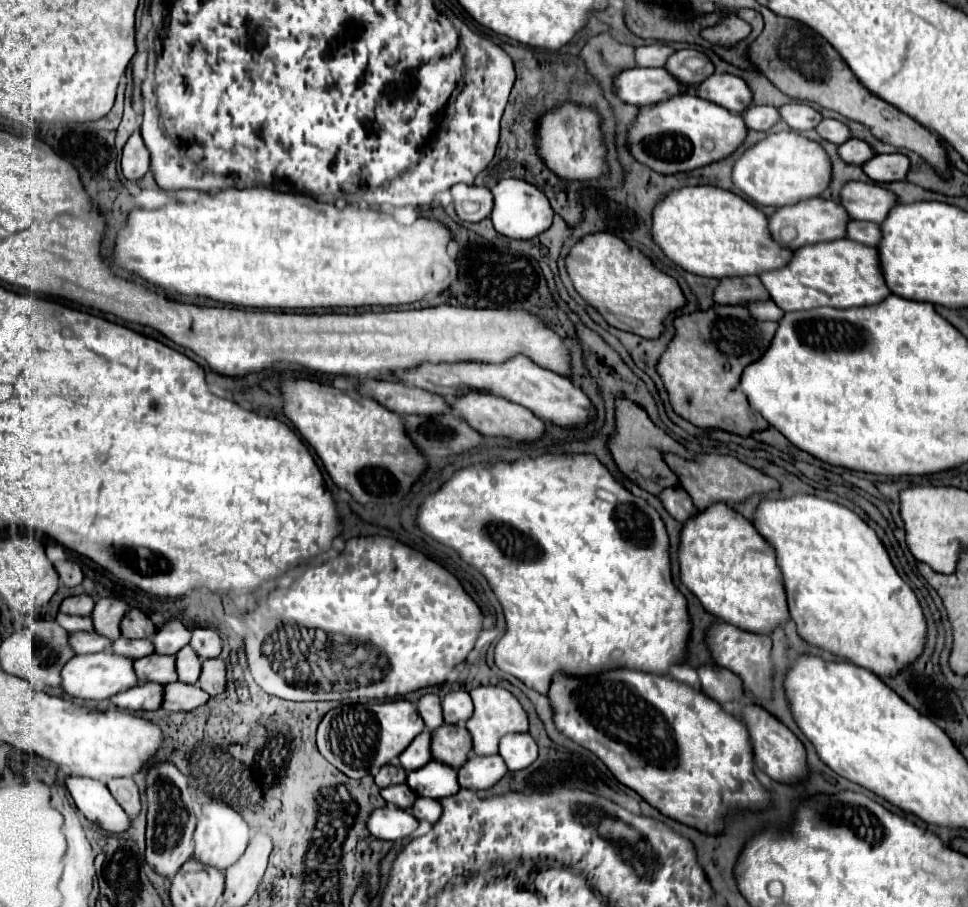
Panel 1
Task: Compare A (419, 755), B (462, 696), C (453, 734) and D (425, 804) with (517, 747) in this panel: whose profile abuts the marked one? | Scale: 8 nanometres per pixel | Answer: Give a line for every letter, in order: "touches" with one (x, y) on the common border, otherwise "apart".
A: apart
B: apart
C: apart
D: apart

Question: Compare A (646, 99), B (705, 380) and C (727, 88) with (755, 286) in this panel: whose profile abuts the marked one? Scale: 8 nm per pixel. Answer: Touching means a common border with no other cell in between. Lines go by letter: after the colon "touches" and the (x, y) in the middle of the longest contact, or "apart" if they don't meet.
A: apart
B: touches (730, 305)
C: apart

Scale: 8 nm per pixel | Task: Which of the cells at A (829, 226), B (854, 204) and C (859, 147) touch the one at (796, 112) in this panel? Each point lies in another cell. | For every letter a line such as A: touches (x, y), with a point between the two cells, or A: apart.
A: apart
B: apart
C: apart

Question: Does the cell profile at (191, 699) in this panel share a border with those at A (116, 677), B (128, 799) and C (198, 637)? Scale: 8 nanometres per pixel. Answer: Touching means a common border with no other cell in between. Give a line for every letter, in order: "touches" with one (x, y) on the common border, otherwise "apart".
A: apart
B: apart
C: apart

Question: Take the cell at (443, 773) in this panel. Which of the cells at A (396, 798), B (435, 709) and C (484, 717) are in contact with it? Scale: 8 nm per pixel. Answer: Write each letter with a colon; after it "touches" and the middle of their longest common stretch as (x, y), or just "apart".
A: touches (412, 789)
B: apart
C: apart

